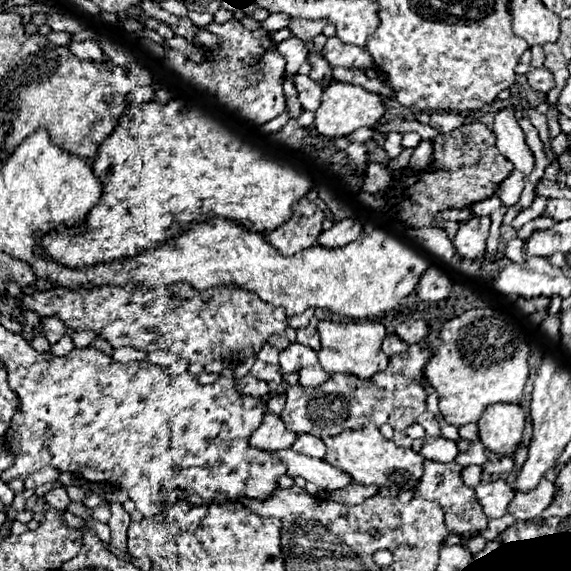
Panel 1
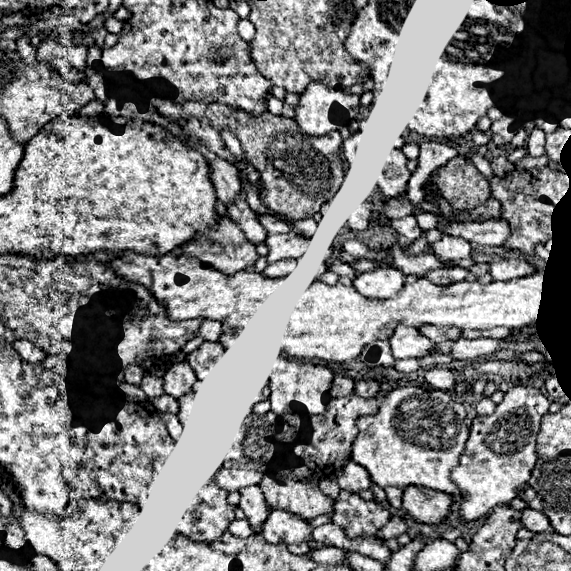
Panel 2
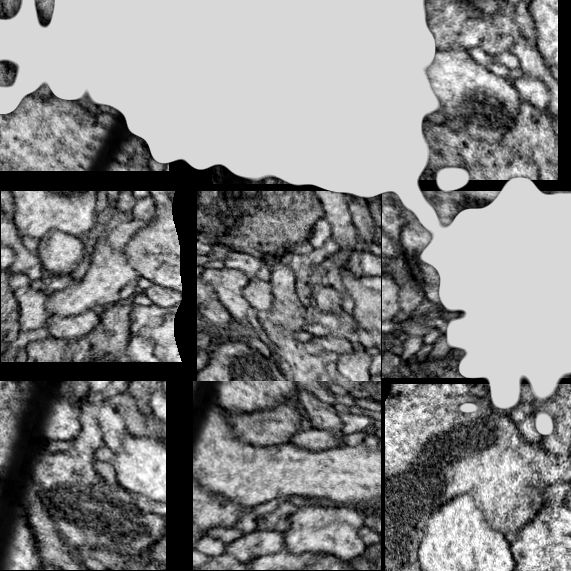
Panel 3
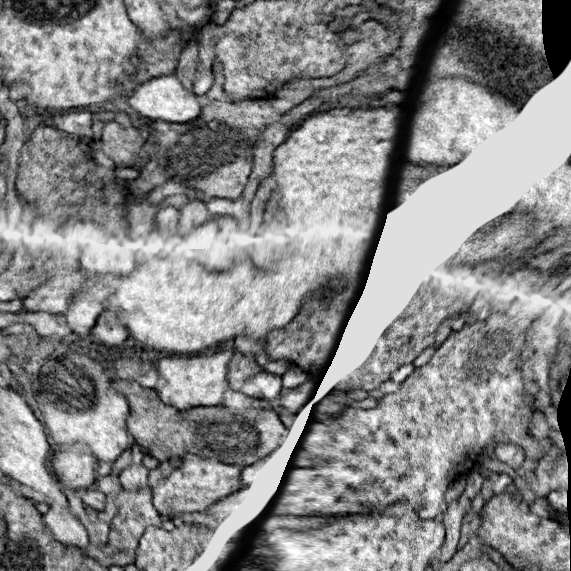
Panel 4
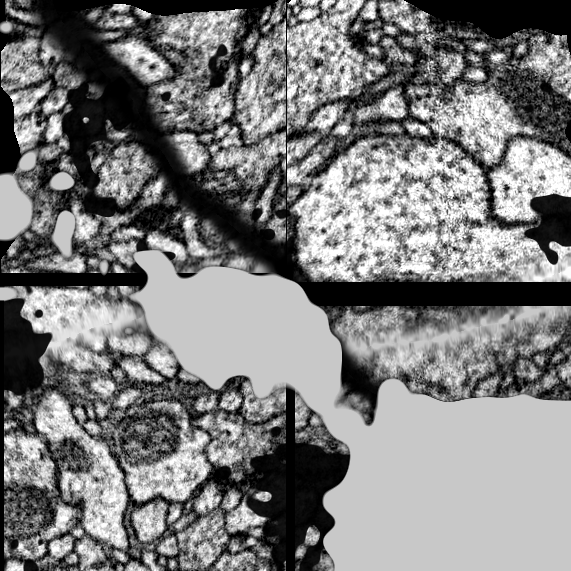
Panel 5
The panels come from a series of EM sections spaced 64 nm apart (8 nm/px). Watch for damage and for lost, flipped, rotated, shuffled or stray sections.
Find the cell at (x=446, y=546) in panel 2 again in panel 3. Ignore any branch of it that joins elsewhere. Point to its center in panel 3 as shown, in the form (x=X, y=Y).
(x=78, y=327)

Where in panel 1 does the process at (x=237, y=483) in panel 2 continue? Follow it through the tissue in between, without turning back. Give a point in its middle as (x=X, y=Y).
(x=272, y=435)

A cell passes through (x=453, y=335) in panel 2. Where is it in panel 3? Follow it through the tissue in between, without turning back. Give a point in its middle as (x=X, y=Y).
(x=258, y=295)

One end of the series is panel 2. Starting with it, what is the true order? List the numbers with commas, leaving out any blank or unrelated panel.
2, 5, 4, 1, 3

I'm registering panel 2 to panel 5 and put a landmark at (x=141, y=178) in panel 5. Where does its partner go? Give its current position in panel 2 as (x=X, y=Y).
(x=442, y=190)

